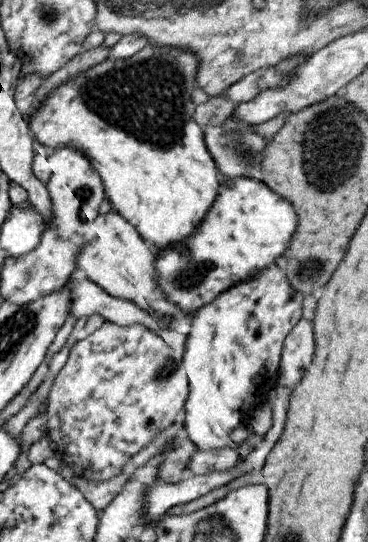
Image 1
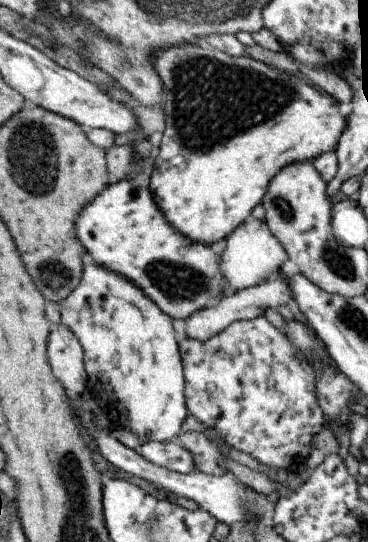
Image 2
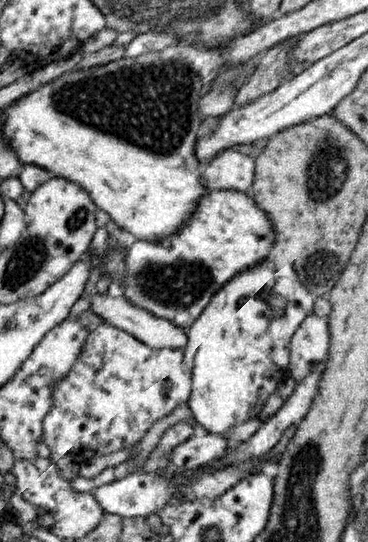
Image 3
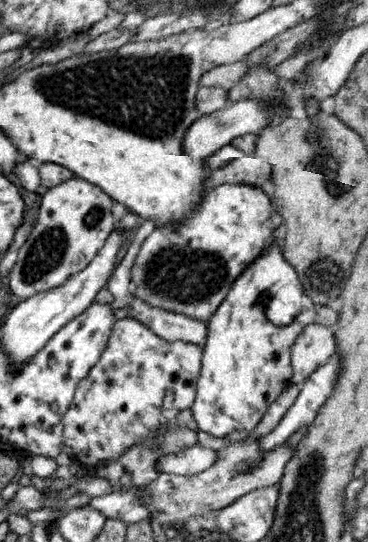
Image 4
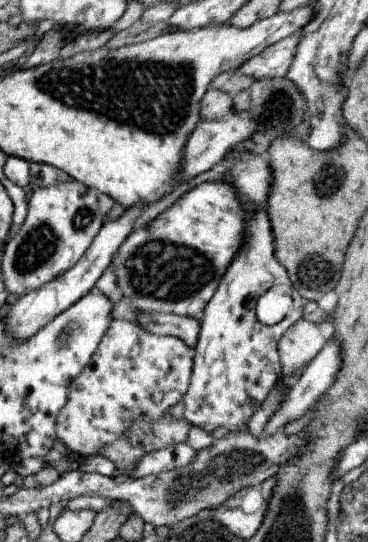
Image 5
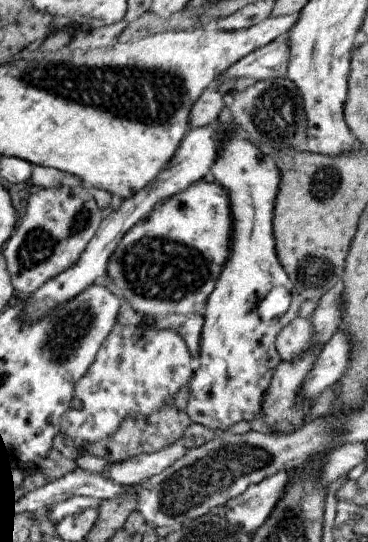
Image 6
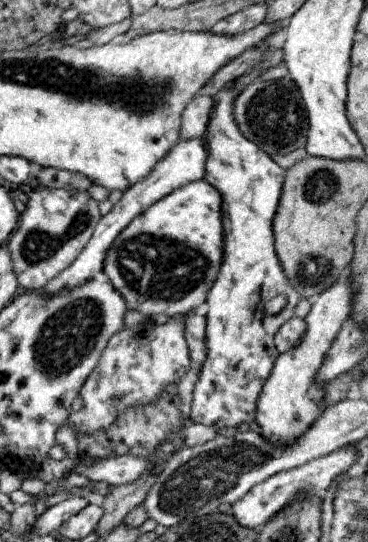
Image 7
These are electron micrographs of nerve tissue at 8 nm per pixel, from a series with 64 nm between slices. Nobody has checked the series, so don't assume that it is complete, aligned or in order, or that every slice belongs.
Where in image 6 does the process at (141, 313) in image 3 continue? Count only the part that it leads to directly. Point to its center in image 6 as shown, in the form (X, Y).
(189, 327)

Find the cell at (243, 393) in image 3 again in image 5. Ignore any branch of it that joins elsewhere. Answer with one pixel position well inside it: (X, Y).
(236, 363)

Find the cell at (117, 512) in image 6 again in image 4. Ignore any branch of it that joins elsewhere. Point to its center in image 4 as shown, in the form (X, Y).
(111, 541)

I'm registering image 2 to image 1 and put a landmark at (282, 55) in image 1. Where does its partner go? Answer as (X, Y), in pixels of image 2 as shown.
(81, 61)

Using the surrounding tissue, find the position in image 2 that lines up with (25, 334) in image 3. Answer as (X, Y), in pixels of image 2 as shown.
(335, 327)

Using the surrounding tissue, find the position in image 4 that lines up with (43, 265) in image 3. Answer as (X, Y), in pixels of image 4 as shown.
(60, 260)

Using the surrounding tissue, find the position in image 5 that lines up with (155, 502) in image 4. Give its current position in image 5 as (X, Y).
(145, 500)

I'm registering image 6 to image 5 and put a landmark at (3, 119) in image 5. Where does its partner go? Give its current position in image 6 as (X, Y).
(3, 119)

